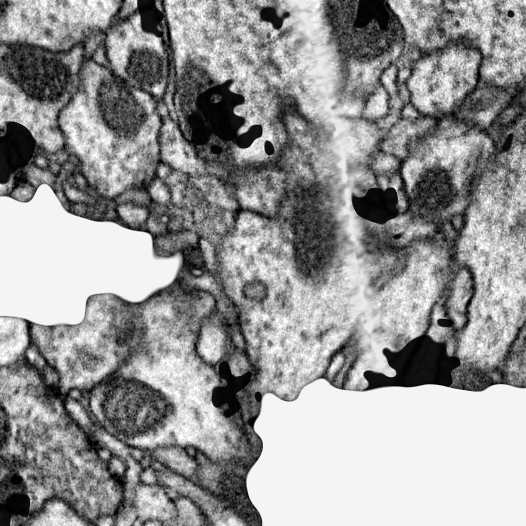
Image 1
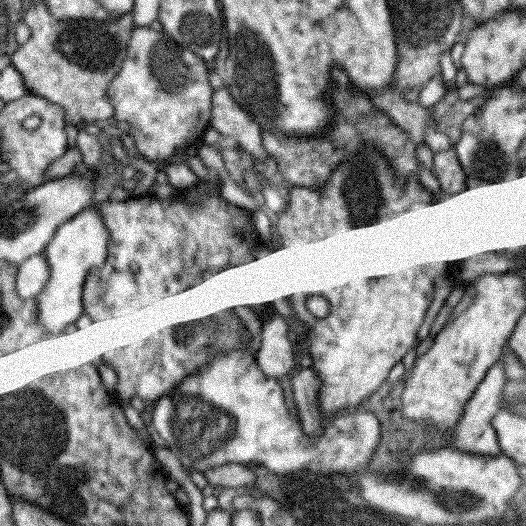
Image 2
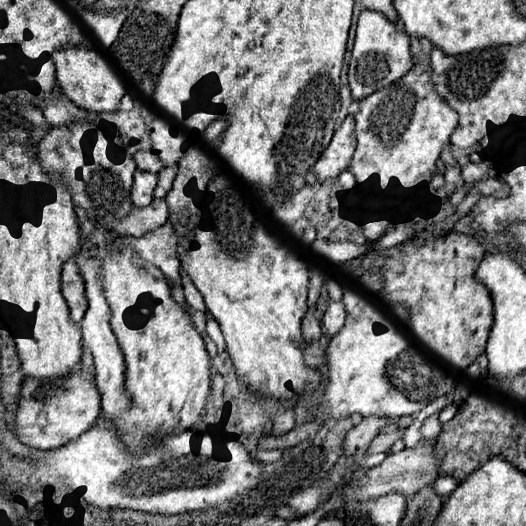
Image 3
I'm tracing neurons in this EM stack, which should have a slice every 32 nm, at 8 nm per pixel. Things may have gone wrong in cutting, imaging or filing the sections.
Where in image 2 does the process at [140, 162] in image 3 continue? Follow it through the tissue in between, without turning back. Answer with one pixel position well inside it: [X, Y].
[439, 143]

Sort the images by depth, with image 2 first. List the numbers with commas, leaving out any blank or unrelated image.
2, 1, 3

